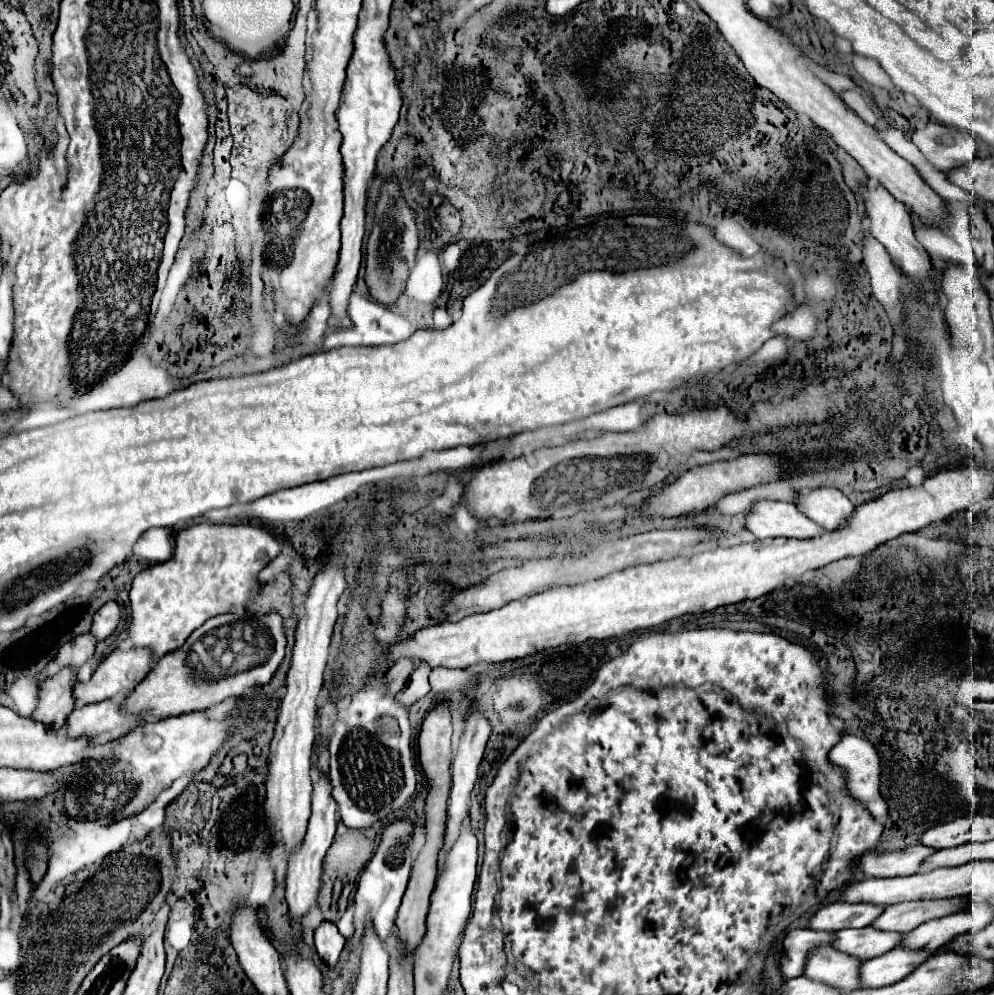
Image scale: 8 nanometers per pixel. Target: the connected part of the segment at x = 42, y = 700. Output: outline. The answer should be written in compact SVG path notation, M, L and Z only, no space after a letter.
M63 668L55 676L43 680L39 686L39 702L31 718L47 724L47 728L63 728L69 712L75 708L73 684L75 672L71 668Z

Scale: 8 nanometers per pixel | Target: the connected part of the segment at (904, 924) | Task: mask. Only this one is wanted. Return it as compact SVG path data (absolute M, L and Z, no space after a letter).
M955 896L951 900L919 900L919 902L901 902L887 906L885 912L873 922L877 930L889 930L889 932L911 932L911 928L917 928L925 920L935 920L949 916L963 904L963 900L969 900L969 896Z

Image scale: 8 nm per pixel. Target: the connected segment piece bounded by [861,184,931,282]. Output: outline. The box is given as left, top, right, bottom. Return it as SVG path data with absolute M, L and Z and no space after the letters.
M881 184L877 186L863 186L861 188L861 194L863 194L863 200L865 200L865 210L867 210L867 216L869 216L869 224L871 224L871 234L873 238L877 238L885 248L887 252L891 254L893 262L899 264L899 268L911 276L913 280L927 280L929 278L929 270L931 270L931 260L929 260L929 254L927 250L917 242L915 234L913 234L913 224L911 224L911 214L907 210L907 206L899 200L895 200Z

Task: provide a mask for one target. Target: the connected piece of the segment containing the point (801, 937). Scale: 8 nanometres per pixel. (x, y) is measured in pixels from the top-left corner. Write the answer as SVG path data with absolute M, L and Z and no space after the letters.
M791 930L787 932L783 946L785 952L781 956L781 972L785 978L797 978L803 974L803 964L811 954L811 948L819 948L819 944L831 944L835 940L833 932L815 932L815 930Z

